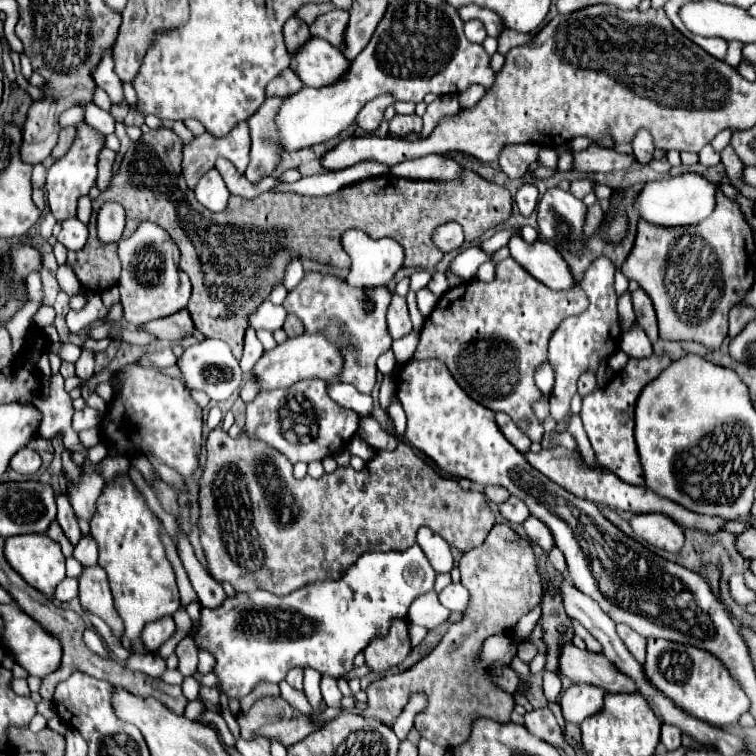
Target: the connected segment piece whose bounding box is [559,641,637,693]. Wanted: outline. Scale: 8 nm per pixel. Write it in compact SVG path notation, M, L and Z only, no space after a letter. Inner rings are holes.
M569 641L561 643L559 651L559 673L569 677L573 683L589 683L603 687L607 693L635 693L637 685L623 675L603 653L579 649Z

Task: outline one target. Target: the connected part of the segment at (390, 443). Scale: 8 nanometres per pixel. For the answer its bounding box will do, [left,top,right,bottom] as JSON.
[357,417,399,451]

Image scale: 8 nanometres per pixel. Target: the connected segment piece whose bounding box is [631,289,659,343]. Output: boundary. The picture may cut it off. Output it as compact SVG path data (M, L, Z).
M637 289L631 293L631 297L633 297L633 309L637 315L637 323L643 327L643 331L647 333L651 343L655 343L659 339L657 315L655 315L655 307L653 307L649 295L643 289Z

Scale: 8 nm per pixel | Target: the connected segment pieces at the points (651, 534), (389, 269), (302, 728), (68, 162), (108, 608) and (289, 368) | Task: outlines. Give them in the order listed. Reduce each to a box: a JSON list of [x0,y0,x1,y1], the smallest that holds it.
[[629,515,685,553],[341,229,403,287],[237,697,317,747],[45,122,105,221],[79,565,125,641],[251,333,341,391]]

